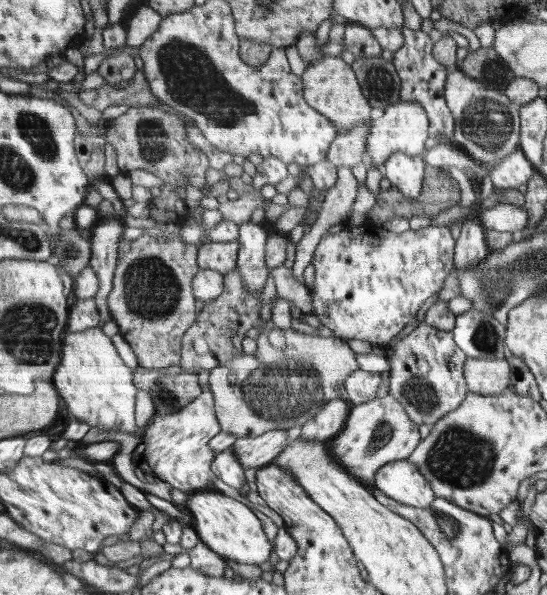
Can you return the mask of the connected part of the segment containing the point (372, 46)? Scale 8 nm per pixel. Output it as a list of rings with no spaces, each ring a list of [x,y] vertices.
[[[346,22],[343,39],[347,51],[356,59],[376,57],[382,53],[383,47],[372,35],[371,29],[359,23]]]

